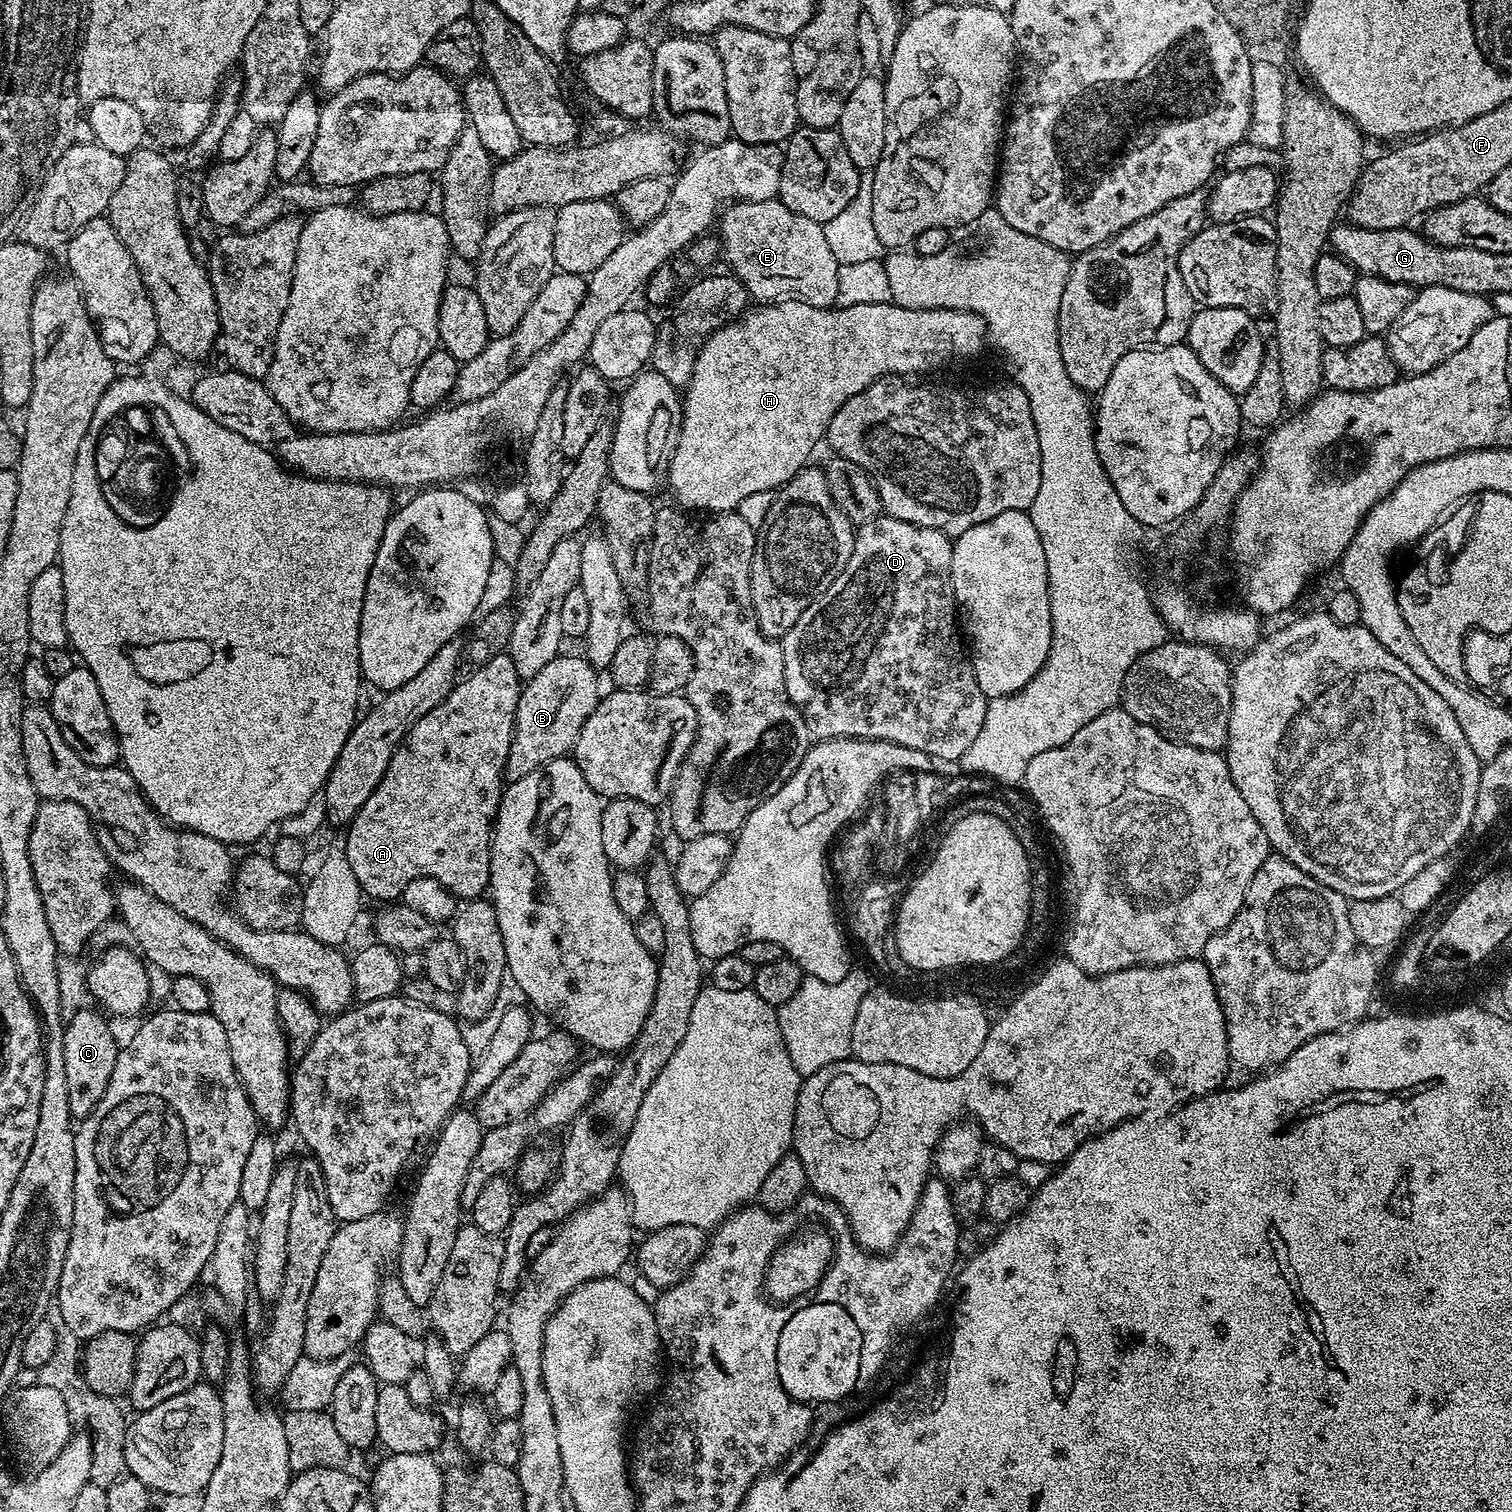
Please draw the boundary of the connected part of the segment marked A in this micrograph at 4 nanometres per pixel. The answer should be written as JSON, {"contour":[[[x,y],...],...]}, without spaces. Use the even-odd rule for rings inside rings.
{"contour":[[[501,654],[490,658],[485,664],[479,665],[468,677],[461,679],[453,688],[452,693],[441,704],[434,706],[430,714],[422,714],[418,722],[406,734],[404,741],[397,746],[394,758],[390,758],[390,766],[386,766],[386,774],[382,774],[382,782],[366,798],[362,810],[346,828],[346,856],[350,860],[350,867],[360,883],[360,889],[365,897],[373,896],[380,902],[392,902],[403,897],[406,886],[414,882],[414,878],[434,878],[444,888],[447,888],[453,896],[467,902],[483,897],[489,891],[488,879],[490,878],[490,858],[492,857],[492,826],[496,819],[496,811],[500,805],[501,795],[506,787],[504,767],[506,758],[510,754],[510,742],[514,734],[514,718],[518,710],[518,698],[522,681],[518,670],[514,670],[514,662],[507,654]]]}

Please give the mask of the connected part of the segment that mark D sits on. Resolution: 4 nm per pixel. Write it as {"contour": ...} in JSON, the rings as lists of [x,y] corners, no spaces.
{"contour":[[[881,514],[859,525],[855,533],[856,541],[850,554],[850,562],[846,562],[846,566],[836,575],[834,582],[830,582],[828,589],[814,602],[810,602],[810,606],[806,606],[802,618],[798,618],[798,622],[794,622],[792,629],[782,637],[786,690],[792,703],[802,714],[809,733],[816,740],[829,740],[839,736],[849,736],[855,740],[885,740],[898,746],[922,750],[936,762],[958,762],[962,754],[970,750],[974,738],[978,738],[978,730],[982,730],[982,718],[986,718],[989,697],[984,696],[982,686],[978,686],[978,678],[972,669],[969,653],[958,631],[958,609],[952,589],[953,537],[942,530],[914,526],[910,522],[902,522],[887,514]]]}

